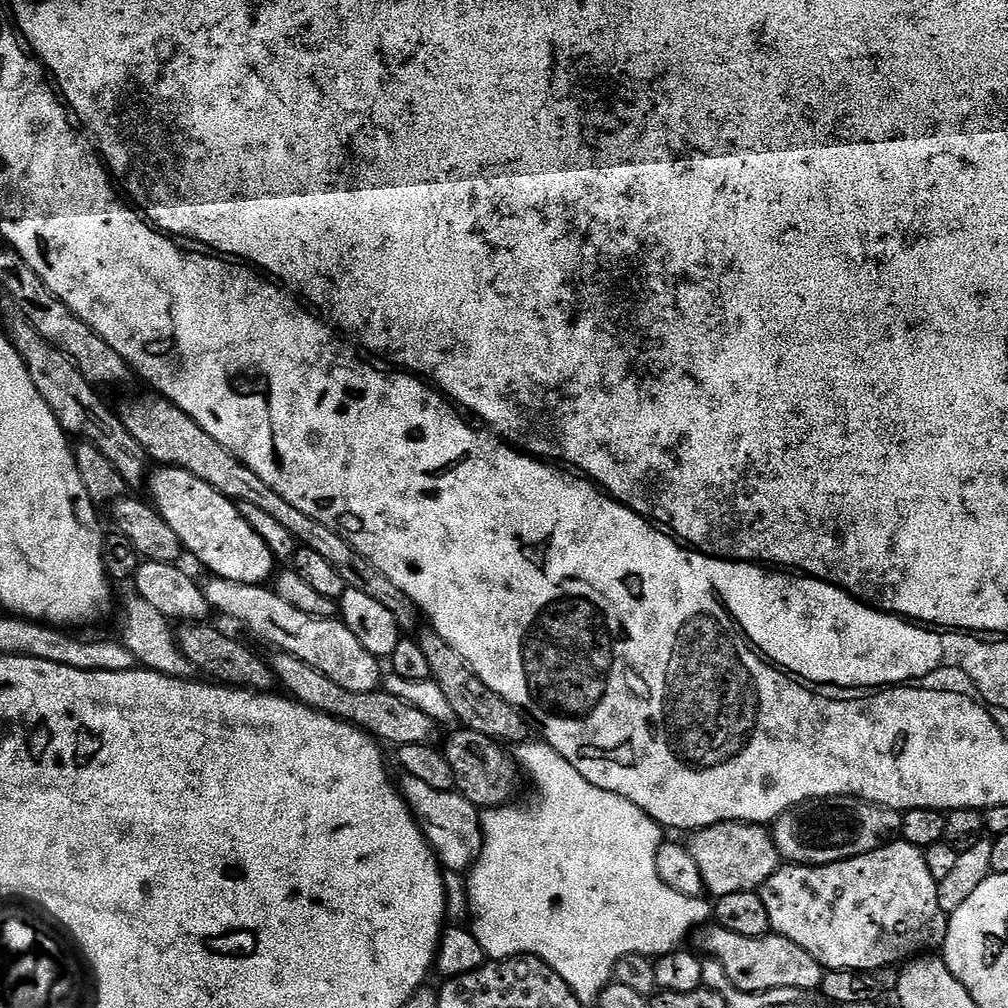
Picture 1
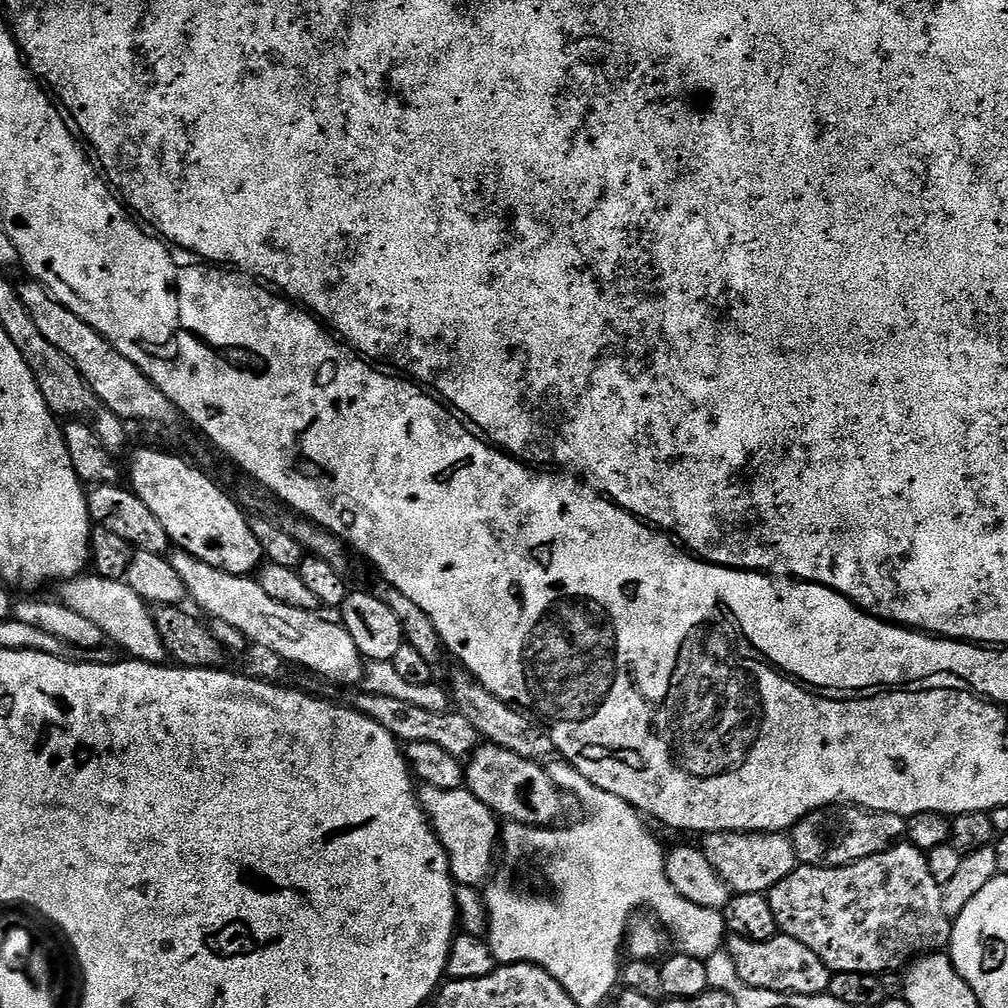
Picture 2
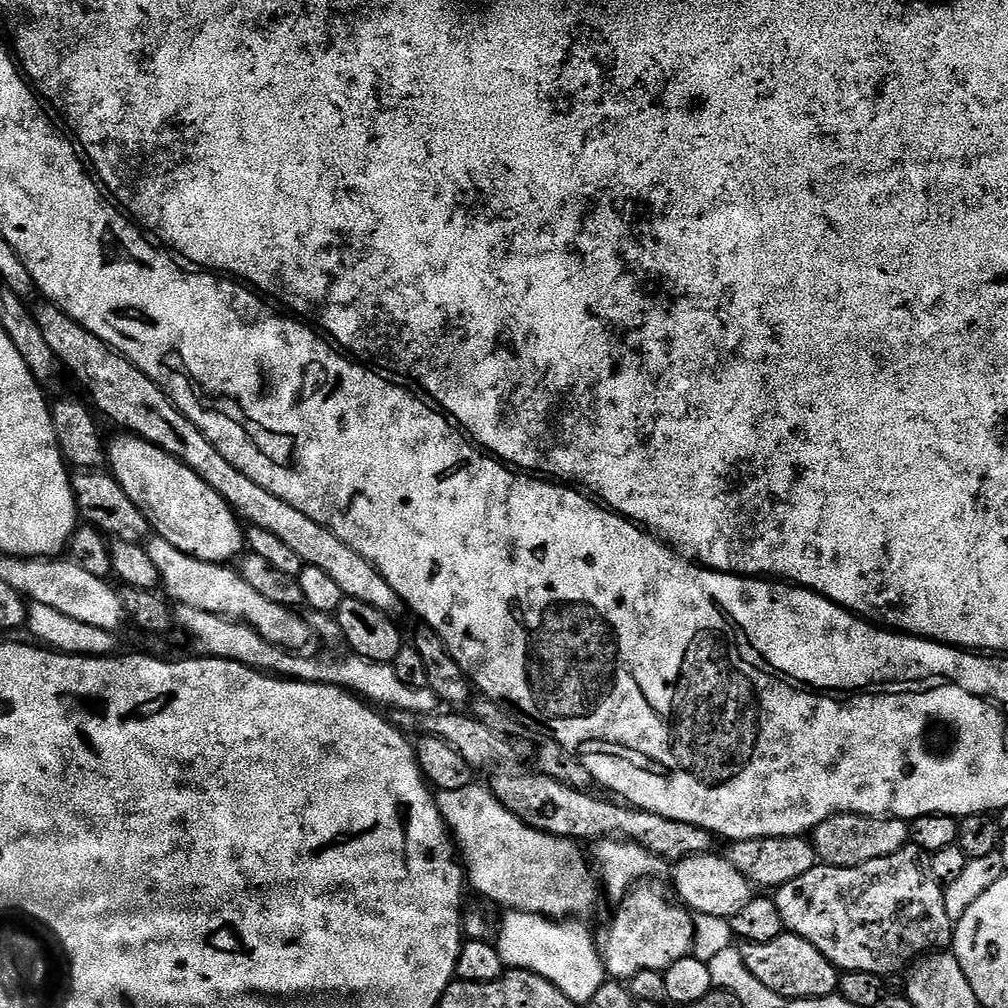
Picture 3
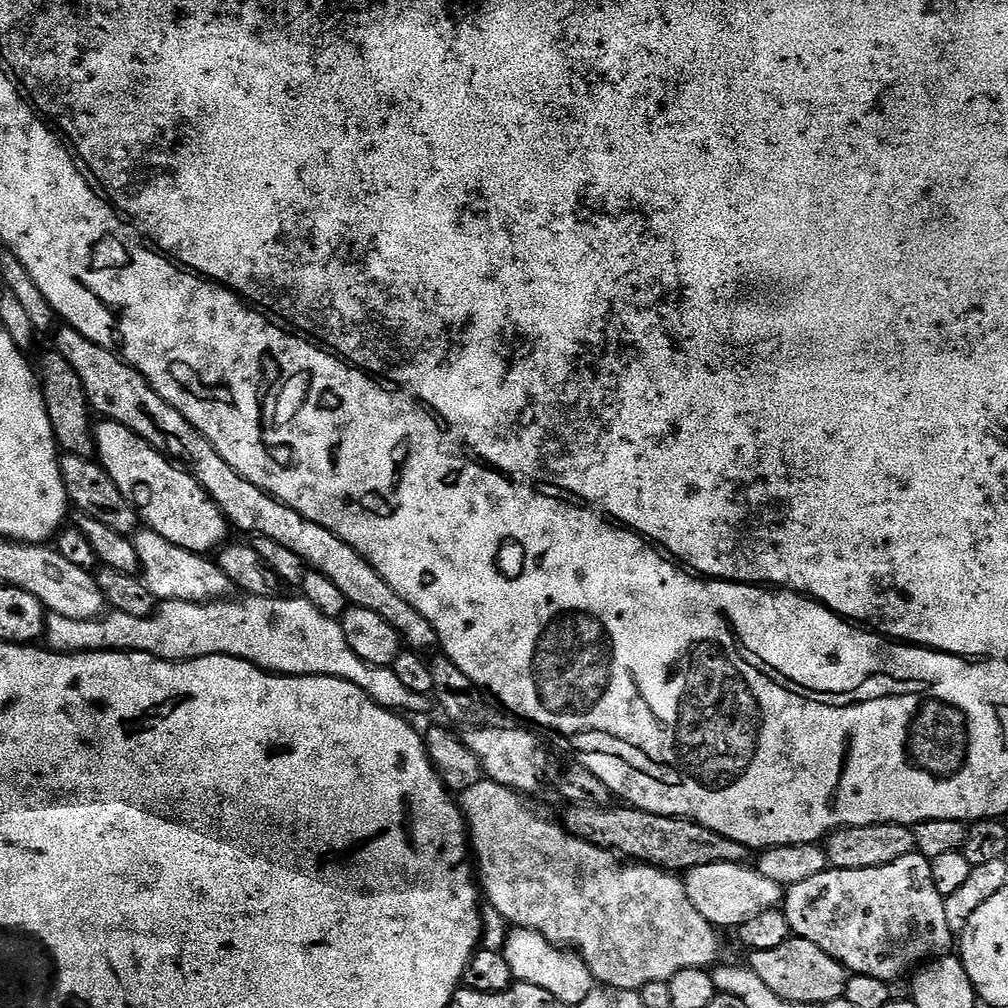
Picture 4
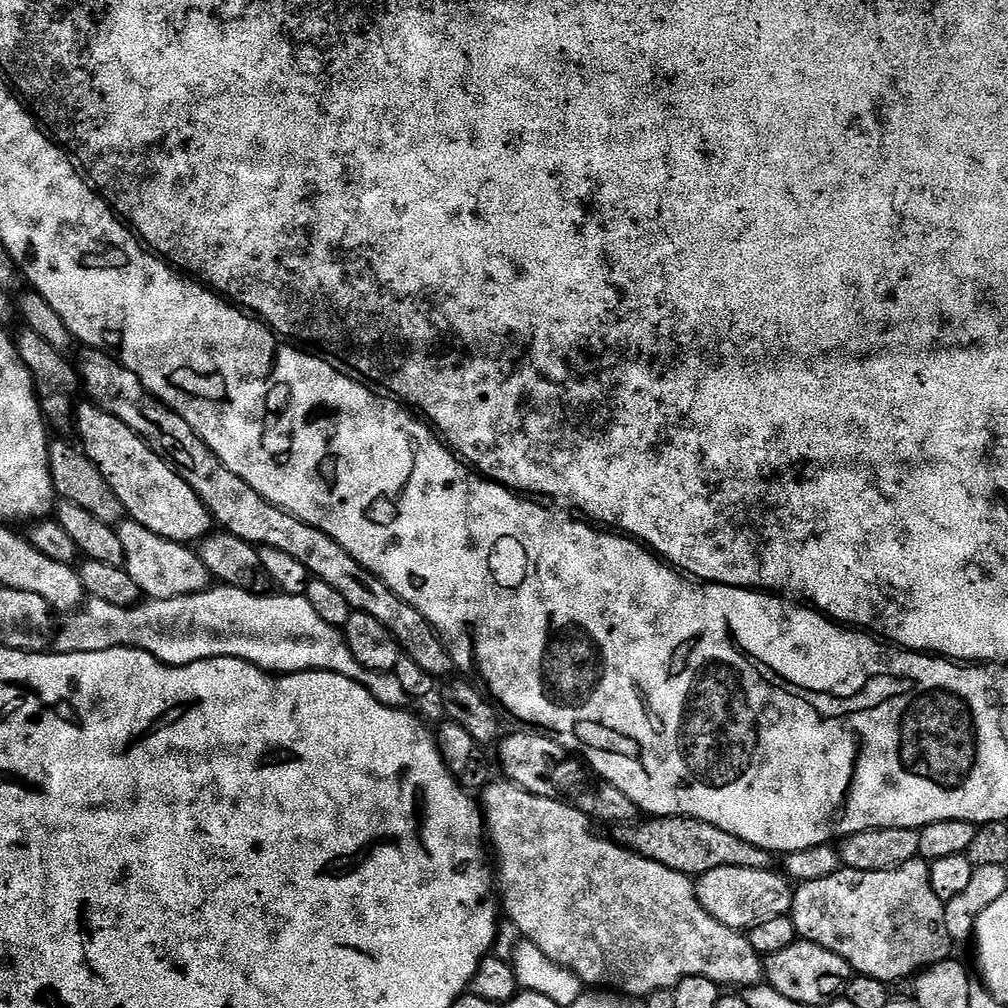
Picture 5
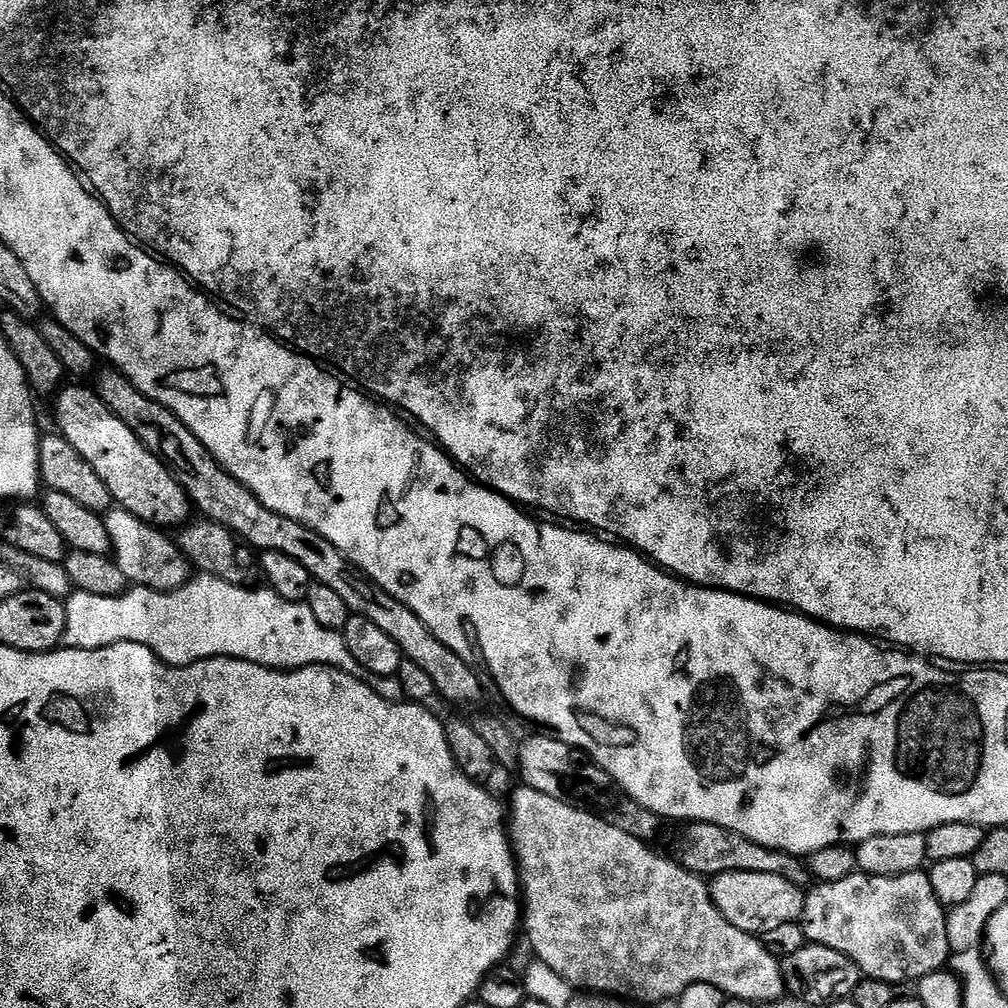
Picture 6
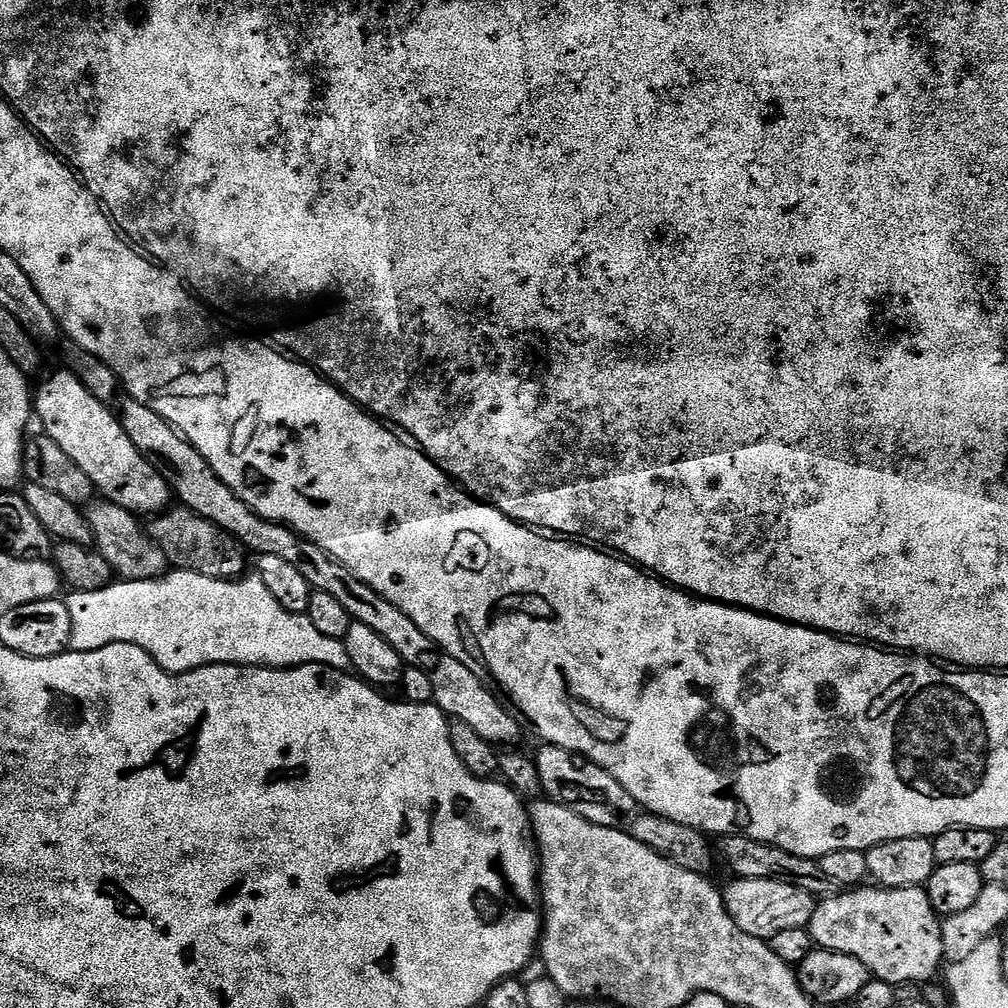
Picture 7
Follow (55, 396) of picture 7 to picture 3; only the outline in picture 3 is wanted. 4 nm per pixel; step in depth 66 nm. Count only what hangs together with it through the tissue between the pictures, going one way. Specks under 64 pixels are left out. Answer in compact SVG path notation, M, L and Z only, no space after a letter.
M120 434L113 444L111 441L107 445L107 449L107 467L111 475L115 476L122 490L130 494L133 502L148 514L151 527L159 539L170 542L170 546L202 562L214 562L215 564L228 564L232 562L232 559L235 561L245 551L243 548L246 548L246 532L244 536L243 530L240 529L242 527L240 517L192 468L186 467L180 460L175 460L170 453L163 452L142 436Z

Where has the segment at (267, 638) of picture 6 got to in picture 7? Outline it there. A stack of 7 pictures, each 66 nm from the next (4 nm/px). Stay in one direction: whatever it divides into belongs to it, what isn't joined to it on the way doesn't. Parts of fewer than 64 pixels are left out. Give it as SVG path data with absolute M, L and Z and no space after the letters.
M172 570L159 580L122 580L102 590L69 591L71 651L93 652L111 644L129 644L146 650L168 672L193 672L207 664L238 664L253 668L300 668L304 664L325 664L348 672L352 668L342 640L326 638L306 614L294 614L266 590L259 575L215 580L197 572Z

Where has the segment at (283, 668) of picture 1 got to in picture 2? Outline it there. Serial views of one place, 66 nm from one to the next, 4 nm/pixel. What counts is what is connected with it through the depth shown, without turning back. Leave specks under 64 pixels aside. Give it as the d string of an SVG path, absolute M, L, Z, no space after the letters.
M361 691L359 695L350 700L351 707L374 718L374 722L378 722L386 730L390 730L392 737L405 745L414 742L431 742L434 746L442 746L442 750L446 750L446 754L457 758L467 758L482 743L482 737L478 730L471 725L470 719L457 710L435 712L434 710L422 710L422 706L414 706L414 702L402 702L402 698L390 698L366 691Z

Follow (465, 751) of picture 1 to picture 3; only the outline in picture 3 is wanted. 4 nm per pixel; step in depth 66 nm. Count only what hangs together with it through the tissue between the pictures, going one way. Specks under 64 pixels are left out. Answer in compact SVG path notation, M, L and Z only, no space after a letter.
M500 770L495 773L496 777L490 781L490 787L494 795L498 797L499 800L509 809L513 814L515 814L518 818L522 818L522 822L526 822L532 828L537 828L538 830L542 830L546 834L550 834L551 836L561 836L562 838L566 838L567 840L574 840L577 842L585 842L584 840L593 840L593 842L599 842L602 840L626 840L634 844L640 844L644 847L648 852L652 853L653 856L659 858L659 860L663 860L665 862L675 862L677 860L681 860L682 858L690 858L691 856L706 856L709 855L713 851L712 848L712 840L714 841L713 833L708 832L702 826L690 826L690 822L674 822L670 818L662 818L658 814L650 814L649 812L643 812L640 808L631 807L623 802L615 802L616 804L611 804L608 800L599 800L598 797L594 796L591 791L583 792L582 790L574 789L570 784L563 784L560 781L556 781L552 777L544 776L541 774L537 774L535 771L531 772L504 772L508 770Z

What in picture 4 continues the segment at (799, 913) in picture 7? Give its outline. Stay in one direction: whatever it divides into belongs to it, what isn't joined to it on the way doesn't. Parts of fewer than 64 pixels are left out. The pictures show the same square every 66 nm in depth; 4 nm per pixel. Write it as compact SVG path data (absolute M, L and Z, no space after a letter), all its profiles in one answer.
M715 864L714 866L694 866L683 873L686 898L694 902L694 910L706 918L717 929L739 929L742 922L754 918L754 914L762 914L762 910L777 907L782 900L781 885L770 882L755 867L748 868L743 864Z

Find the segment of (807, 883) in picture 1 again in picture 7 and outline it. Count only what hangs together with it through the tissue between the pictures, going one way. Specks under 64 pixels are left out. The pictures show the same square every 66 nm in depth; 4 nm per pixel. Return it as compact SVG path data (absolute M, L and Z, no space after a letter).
M857 886L851 890L840 890L828 894L817 903L814 914L810 918L807 929L812 935L816 948L824 948L828 952L850 954L850 958L858 958L862 966L875 979L885 980L891 984L906 982L927 985L936 976L940 964L945 963L942 946L941 917L937 916L934 906L930 906L930 898L923 887L918 888L882 888L879 886Z

